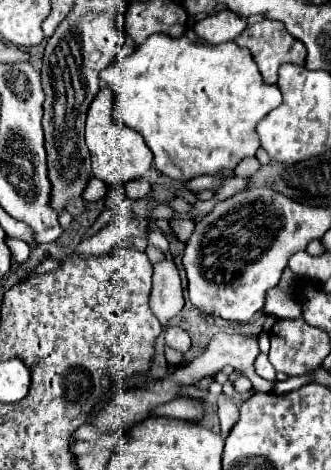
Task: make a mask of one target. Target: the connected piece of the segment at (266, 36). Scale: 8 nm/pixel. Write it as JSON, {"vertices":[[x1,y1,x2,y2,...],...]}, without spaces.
{"vertices":[[265,20,247,26,247,30,243,30,239,38,235,38,235,44,247,48,253,54,267,84,277,82,277,70,281,64,305,64,307,56,303,42,293,38,285,30,285,26,275,20]]}

